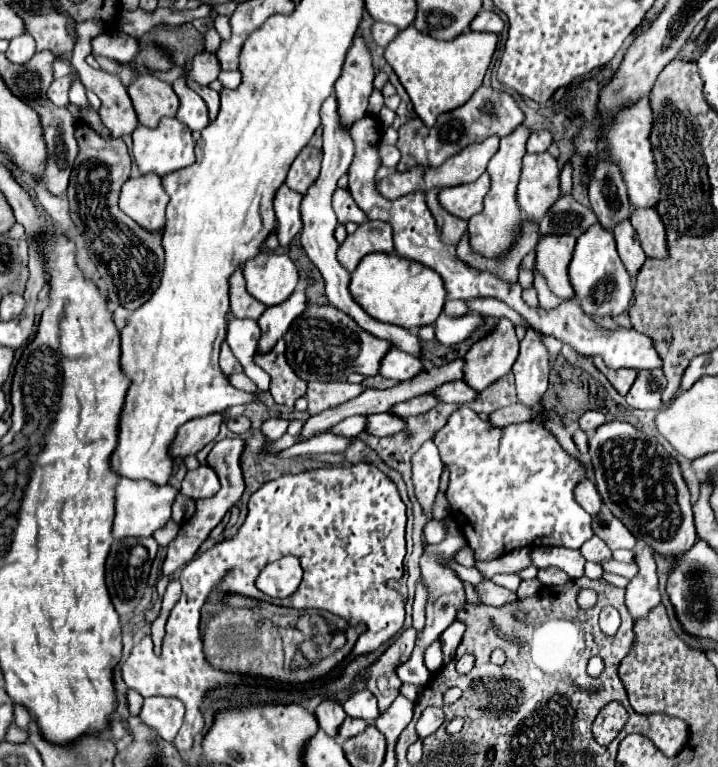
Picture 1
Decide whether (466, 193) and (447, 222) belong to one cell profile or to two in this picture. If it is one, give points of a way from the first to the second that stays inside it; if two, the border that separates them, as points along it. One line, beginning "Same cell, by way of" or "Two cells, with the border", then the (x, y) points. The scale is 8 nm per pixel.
Two cells, with the border (440, 189), (438, 199), (443, 208), (446, 208), (447, 212), (450, 212), (453, 216), (458, 216), (468, 221)

